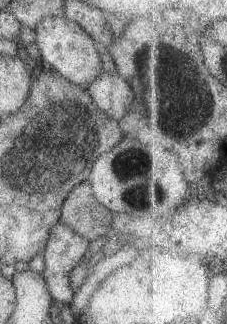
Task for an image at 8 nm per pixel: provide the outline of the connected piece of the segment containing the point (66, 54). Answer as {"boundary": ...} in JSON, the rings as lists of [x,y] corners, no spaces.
{"boundary":[[[47,16],[38,21],[34,32],[34,43],[40,52],[41,66],[55,70],[61,77],[68,79],[68,82],[84,89],[100,74],[102,68],[97,54],[99,46],[75,22],[65,19],[64,16]]]}

